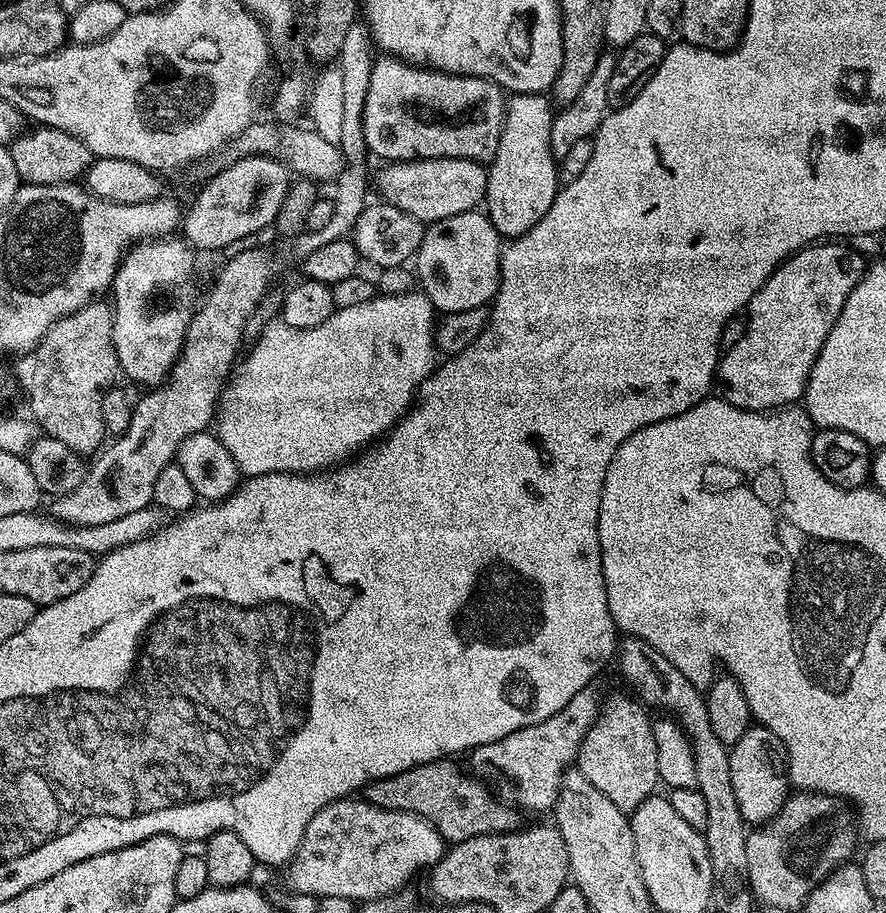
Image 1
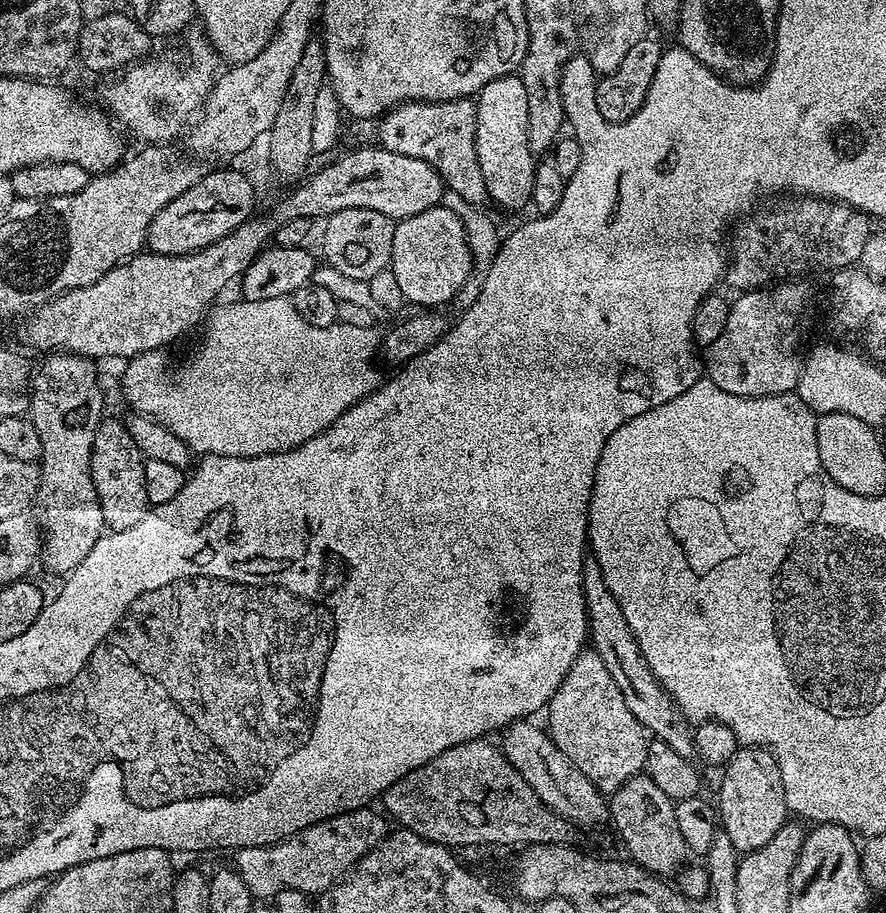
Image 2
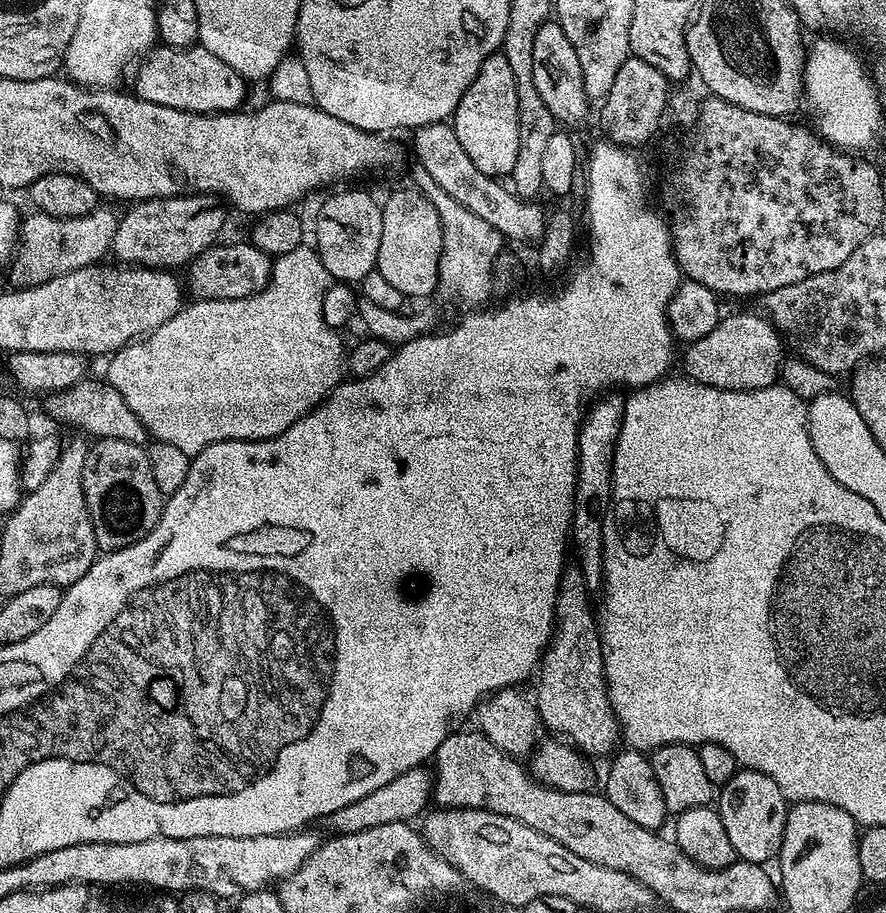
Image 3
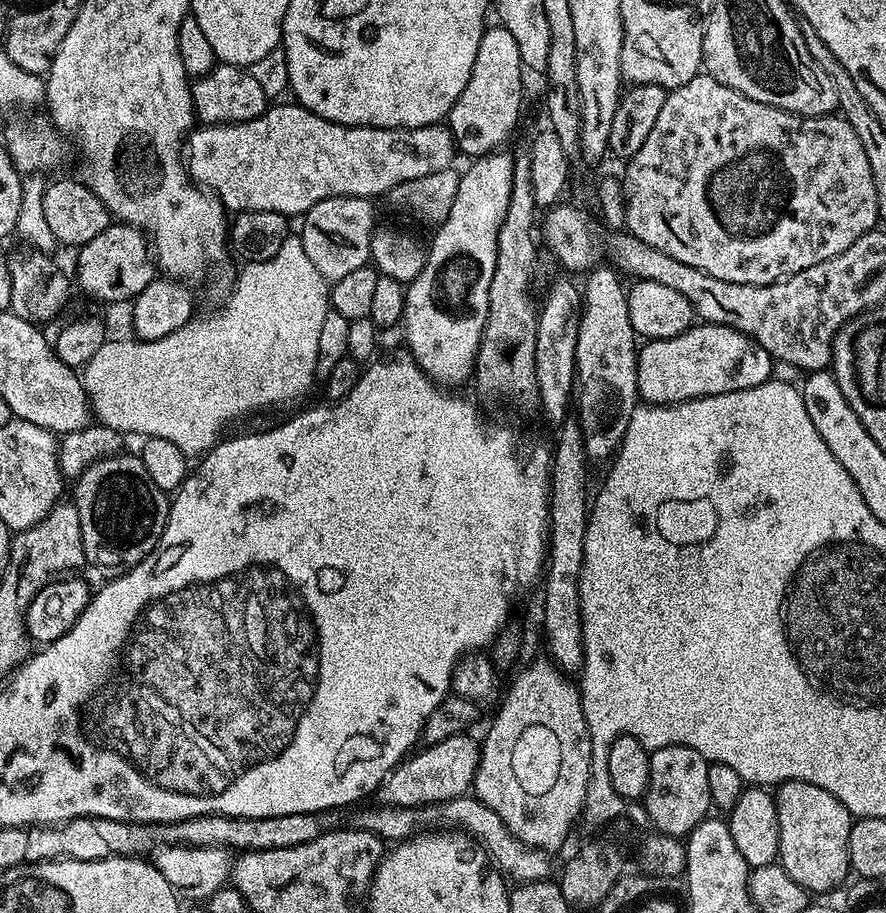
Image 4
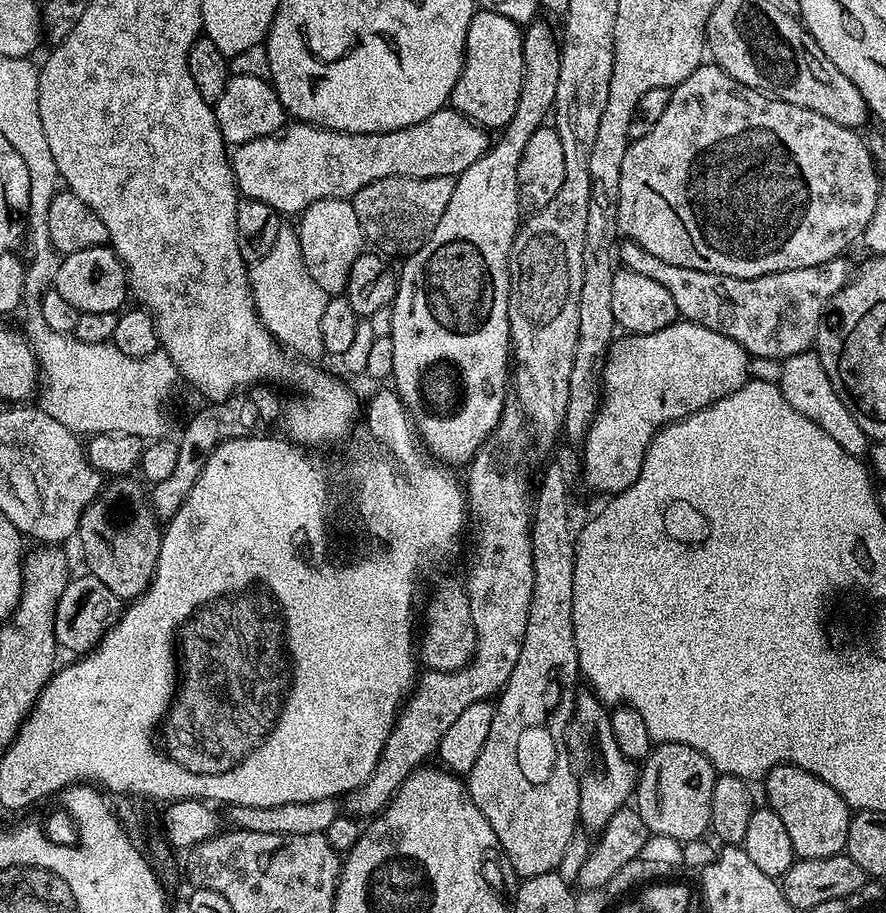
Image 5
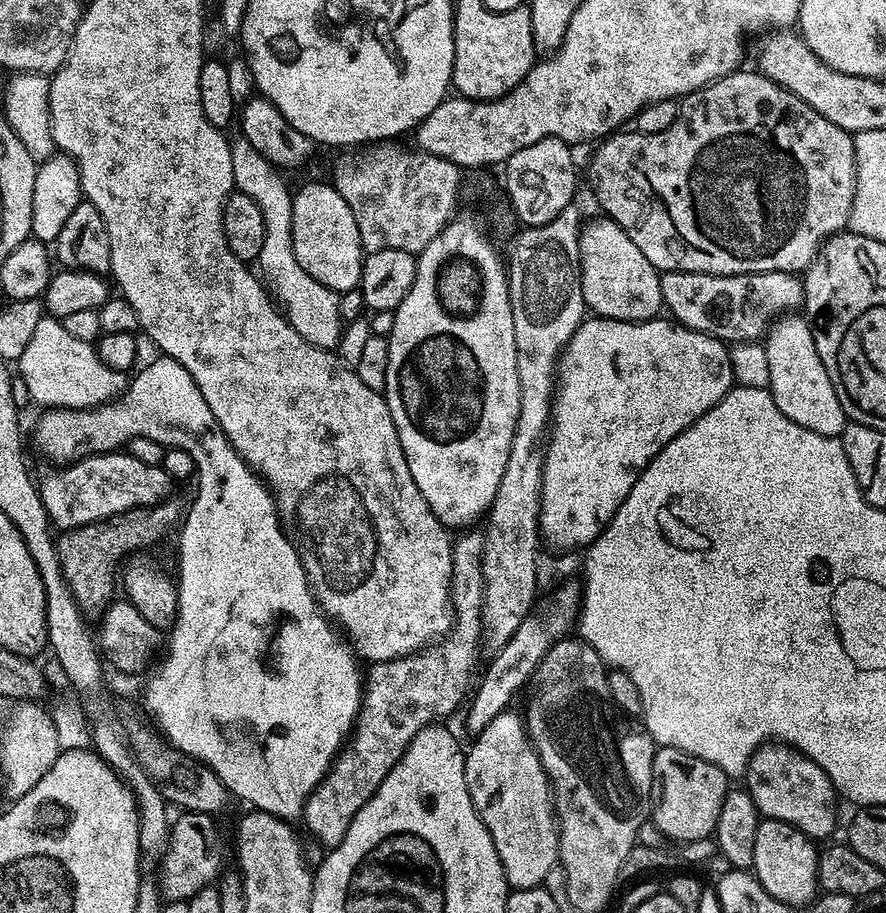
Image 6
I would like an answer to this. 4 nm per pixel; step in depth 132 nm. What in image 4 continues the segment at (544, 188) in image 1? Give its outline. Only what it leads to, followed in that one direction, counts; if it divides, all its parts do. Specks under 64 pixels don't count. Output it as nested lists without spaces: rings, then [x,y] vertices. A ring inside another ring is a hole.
[[[485,27],[482,42],[478,42],[478,54],[474,57],[474,70],[470,70],[470,82],[466,82],[466,90],[458,94],[458,102],[454,102],[446,117],[457,149],[463,155],[465,152],[468,158],[487,156],[507,145],[504,143],[511,138],[524,104],[526,69],[518,54],[518,42],[510,30],[495,27]]]

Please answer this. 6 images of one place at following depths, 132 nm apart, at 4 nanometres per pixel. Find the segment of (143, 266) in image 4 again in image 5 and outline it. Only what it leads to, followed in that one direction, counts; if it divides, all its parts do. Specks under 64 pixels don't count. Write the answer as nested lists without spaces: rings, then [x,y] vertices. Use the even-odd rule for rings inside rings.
[[[94,246],[90,250],[69,252],[58,266],[54,290],[81,313],[119,313],[125,307],[124,299],[130,296],[128,271],[124,268],[123,260],[110,246]]]

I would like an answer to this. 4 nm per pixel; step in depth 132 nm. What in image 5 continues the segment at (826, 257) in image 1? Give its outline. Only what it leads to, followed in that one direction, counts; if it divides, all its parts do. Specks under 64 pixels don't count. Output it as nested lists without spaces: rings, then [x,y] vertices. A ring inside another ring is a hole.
[[[683,318],[662,330],[654,330],[654,334],[621,335],[604,357],[602,395],[598,400],[596,416],[582,441],[585,482],[594,491],[607,494],[629,488],[640,477],[646,450],[656,433],[667,424],[684,420],[690,414],[734,394],[734,390],[750,379],[749,361],[748,352],[738,346],[734,338],[726,338],[726,334],[718,334],[718,330],[706,330],[706,326],[692,324]]]

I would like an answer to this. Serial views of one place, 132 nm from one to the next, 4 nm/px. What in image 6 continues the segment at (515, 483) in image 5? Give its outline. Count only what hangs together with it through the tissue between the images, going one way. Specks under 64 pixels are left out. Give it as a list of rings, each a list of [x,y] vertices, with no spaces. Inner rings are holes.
[[[476,530],[461,531],[452,542],[452,631],[439,642],[428,645],[426,650],[372,664],[369,672],[367,669],[364,699],[356,715],[350,743],[333,760],[318,787],[308,795],[302,821],[325,844],[325,849],[336,848],[338,842],[346,838],[354,814],[358,814],[378,786],[382,786],[382,778],[386,778],[398,758],[402,758],[414,734],[430,723],[443,721],[443,716],[465,703],[473,687],[472,671],[482,649],[484,627],[484,534],[480,530],[472,531]]]

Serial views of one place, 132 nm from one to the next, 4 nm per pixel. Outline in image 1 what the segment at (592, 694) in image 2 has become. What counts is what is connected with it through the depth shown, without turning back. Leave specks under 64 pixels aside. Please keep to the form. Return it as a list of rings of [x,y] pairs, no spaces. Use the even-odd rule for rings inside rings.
[[[612,696],[603,701],[600,717],[594,726],[590,726],[576,756],[575,767],[584,775],[586,782],[602,790],[602,794],[606,794],[618,810],[631,814],[657,791],[660,775],[658,746],[654,746],[653,717],[644,713],[645,705],[639,699],[628,696]]]

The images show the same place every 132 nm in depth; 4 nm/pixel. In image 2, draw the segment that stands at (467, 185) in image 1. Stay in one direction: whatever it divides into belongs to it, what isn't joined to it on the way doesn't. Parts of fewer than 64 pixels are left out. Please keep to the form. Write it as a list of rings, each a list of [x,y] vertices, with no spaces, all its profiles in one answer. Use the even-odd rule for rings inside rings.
[[[379,146],[356,148],[353,152],[338,157],[333,164],[314,172],[299,181],[289,191],[293,191],[289,196],[282,197],[269,210],[268,216],[251,215],[232,233],[212,242],[210,246],[199,248],[197,252],[188,252],[184,256],[163,256],[151,250],[144,250],[128,257],[123,264],[113,266],[106,274],[102,274],[102,278],[98,278],[98,282],[90,282],[90,286],[75,288],[56,296],[27,317],[28,325],[24,328],[25,342],[32,348],[76,352],[89,358],[97,358],[96,356],[131,358],[143,352],[159,352],[167,349],[169,347],[167,344],[174,343],[179,336],[186,335],[196,323],[199,325],[209,315],[210,309],[221,299],[220,291],[232,279],[235,281],[243,277],[244,271],[252,264],[252,259],[260,255],[269,241],[275,237],[278,226],[299,216],[310,222],[316,222],[316,219],[319,221],[321,218],[338,214],[338,210],[378,210],[378,214],[386,214],[386,218],[395,222],[410,218],[414,214],[422,214],[422,210],[437,207],[443,201],[440,199],[446,196],[445,182],[440,172],[434,170],[434,166],[422,162],[422,158],[406,158],[406,154],[394,154],[394,150],[386,150]]]

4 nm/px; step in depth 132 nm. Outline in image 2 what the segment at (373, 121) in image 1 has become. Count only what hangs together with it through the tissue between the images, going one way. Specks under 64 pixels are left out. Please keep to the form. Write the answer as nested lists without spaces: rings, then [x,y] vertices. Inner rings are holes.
[[[471,99],[462,100],[410,100],[406,104],[398,104],[395,108],[384,113],[380,124],[380,140],[379,147],[386,150],[394,150],[394,154],[406,154],[406,158],[422,158],[422,162],[426,162],[430,166],[434,166],[434,170],[440,172],[441,178],[444,180],[447,191],[449,193],[457,192],[468,206],[480,206],[488,200],[488,191],[486,190],[486,182],[482,178],[482,170],[478,166],[478,158],[476,157],[476,105]]]

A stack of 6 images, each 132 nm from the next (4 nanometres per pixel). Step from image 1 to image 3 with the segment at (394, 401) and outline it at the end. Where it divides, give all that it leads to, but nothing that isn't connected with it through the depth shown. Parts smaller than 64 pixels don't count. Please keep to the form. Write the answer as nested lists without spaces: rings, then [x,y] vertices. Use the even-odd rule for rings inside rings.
[[[301,246],[290,250],[290,254],[275,257],[272,261],[270,282],[260,292],[237,300],[196,300],[185,303],[180,312],[174,314],[174,318],[170,318],[170,322],[162,322],[162,326],[158,326],[147,336],[133,340],[126,347],[111,353],[107,361],[109,362],[107,383],[112,384],[114,390],[122,394],[122,398],[126,398],[126,406],[130,406],[134,414],[138,414],[149,437],[162,442],[170,442],[170,446],[178,446],[178,450],[182,450],[190,458],[197,456],[202,450],[206,450],[206,446],[214,442],[274,438],[285,432],[294,422],[298,422],[298,418],[302,418],[313,408],[317,408],[341,384],[346,376],[346,344],[344,348],[343,342],[340,341],[341,333],[337,329],[326,326],[322,318],[322,298],[316,285],[315,275],[309,274],[310,262],[308,266],[306,249],[307,247]]]

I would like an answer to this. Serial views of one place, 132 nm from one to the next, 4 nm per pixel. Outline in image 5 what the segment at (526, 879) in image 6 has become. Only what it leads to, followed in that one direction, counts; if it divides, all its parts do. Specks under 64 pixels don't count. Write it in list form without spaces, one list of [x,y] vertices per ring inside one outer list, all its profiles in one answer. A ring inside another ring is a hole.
[[[552,464],[544,472],[540,485],[535,485],[534,499],[532,501],[532,565],[534,566],[534,590],[530,598],[530,618],[526,618],[526,638],[522,638],[522,654],[518,654],[518,662],[514,665],[514,674],[506,682],[503,692],[499,693],[495,701],[496,713],[494,723],[490,726],[490,734],[486,734],[486,746],[482,746],[482,754],[478,754],[478,762],[474,762],[474,770],[466,773],[466,783],[470,798],[474,798],[474,806],[486,814],[486,822],[490,822],[490,830],[498,834],[500,848],[504,857],[510,862],[510,866],[516,872],[517,877],[527,878],[557,871],[566,846],[570,838],[580,824],[580,783],[576,772],[572,769],[572,760],[568,757],[566,747],[566,733],[568,723],[572,720],[572,712],[576,709],[576,697],[578,687],[576,680],[580,676],[580,663],[578,662],[578,650],[574,642],[574,622],[572,621],[572,603],[574,602],[574,554],[576,553],[576,538],[574,527],[572,528],[572,504],[568,501],[568,476],[560,464]]]

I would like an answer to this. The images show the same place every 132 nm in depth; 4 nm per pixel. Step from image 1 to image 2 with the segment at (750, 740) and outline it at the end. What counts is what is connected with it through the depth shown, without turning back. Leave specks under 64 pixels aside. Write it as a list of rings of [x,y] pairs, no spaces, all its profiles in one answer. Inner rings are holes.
[[[742,746],[730,758],[728,764],[723,765],[724,777],[720,780],[720,800],[718,799],[718,824],[725,834],[734,842],[737,853],[743,854],[758,850],[758,846],[766,846],[774,834],[789,819],[790,813],[786,806],[786,794],[782,786],[782,774],[774,762],[774,754],[764,748],[750,748]]]

